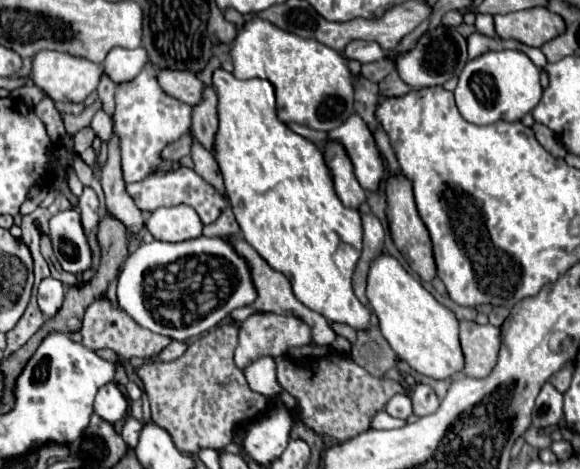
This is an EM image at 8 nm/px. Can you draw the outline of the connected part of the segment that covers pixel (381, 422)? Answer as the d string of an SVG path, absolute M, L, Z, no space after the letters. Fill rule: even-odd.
M378 412L372 420L372 428L380 428L380 430L390 430L390 428L402 428L406 424L406 420L400 418L392 418L386 412Z

